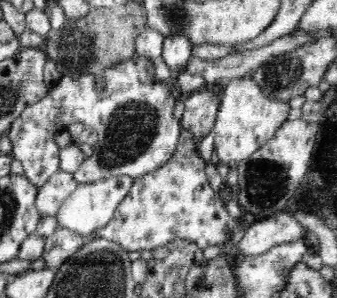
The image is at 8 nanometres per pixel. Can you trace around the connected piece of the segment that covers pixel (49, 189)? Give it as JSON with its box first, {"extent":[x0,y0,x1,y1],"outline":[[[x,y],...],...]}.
{"extent":[35,169,78,216],"outline":[[[60,169],[53,174],[44,186],[37,189],[35,205],[44,216],[57,216],[64,199],[78,186],[71,178],[71,173]]]}

